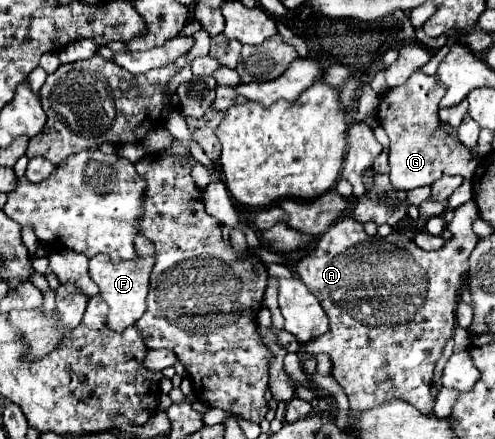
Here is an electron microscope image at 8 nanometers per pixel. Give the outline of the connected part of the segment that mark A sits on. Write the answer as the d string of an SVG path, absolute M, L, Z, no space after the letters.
M469 201L469 203L461 205L461 207L457 207L453 219L446 224L446 228L453 233L453 237L451 237L449 241L445 241L445 245L443 245L441 249L437 249L437 251L423 251L423 249L417 247L411 239L407 239L405 235L401 235L401 233L397 233L397 231L393 231L393 233L387 235L387 237L381 237L381 235L369 237L369 235L365 233L363 225L359 225L359 223L357 223L355 219L351 219L351 217L343 217L343 219L339 219L337 223L333 223L333 225L319 237L317 245L315 245L311 251L307 251L303 259L299 259L299 261L295 263L295 267L293 267L295 275L297 275L297 277L309 287L309 291L323 303L323 309L327 311L329 327L331 327L329 333L319 335L319 339L311 339L311 343L303 343L303 345L301 345L301 353L303 353L305 357L307 357L307 355L317 357L317 355L321 355L321 353L325 353L325 355L331 357L331 363L333 363L331 375L335 377L335 381L343 387L345 395L349 397L351 409L363 411L363 409L375 407L375 405L383 403L385 397L403 399L403 401L415 405L415 407L417 407L419 411L423 411L423 413L429 413L429 411L433 409L433 397L431 397L431 393L429 393L429 389L431 389L431 385L433 385L433 367L435 367L437 359L441 357L441 351L443 351L445 341L447 341L447 339L453 335L453 331L455 331L455 309L457 309L457 303L459 303L459 289L461 289L461 285L463 285L463 281L465 281L465 275L467 275L467 269L469 269L467 259L469 259L469 255L471 255L471 251L475 249L477 239L479 239L479 237L475 235L475 231L473 231L473 221L475 221L477 217L479 217L479 213L477 213L477 207L475 207L473 201Z

